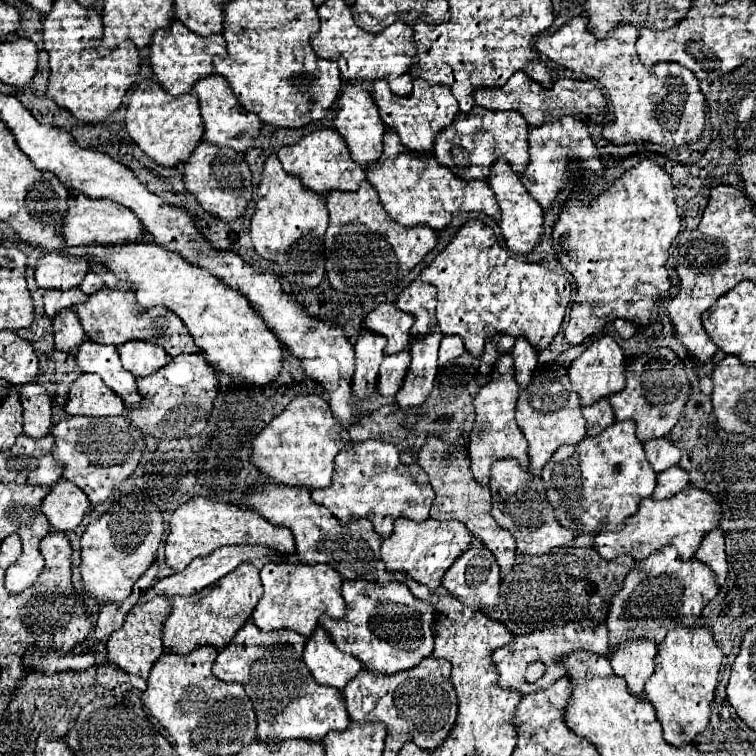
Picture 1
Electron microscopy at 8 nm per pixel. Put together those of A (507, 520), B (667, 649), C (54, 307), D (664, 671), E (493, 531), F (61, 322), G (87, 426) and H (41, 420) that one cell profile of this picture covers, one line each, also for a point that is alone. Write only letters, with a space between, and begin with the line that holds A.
A
B D
C
E
F
G
H

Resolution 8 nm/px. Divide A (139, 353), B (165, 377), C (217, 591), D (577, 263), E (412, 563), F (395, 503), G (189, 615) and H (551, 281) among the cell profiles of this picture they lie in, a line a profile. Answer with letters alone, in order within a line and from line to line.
A
B
C G
D
E
F
H

